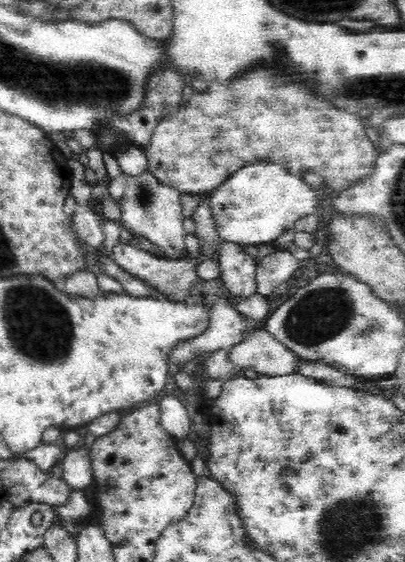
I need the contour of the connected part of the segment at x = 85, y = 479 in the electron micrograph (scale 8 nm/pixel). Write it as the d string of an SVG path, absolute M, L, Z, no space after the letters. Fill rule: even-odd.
M84 447L64 453L61 461L62 478L70 489L84 490L94 484L89 449Z

